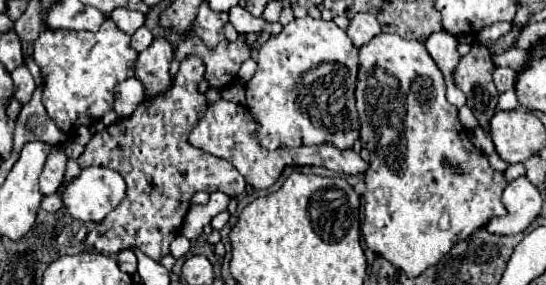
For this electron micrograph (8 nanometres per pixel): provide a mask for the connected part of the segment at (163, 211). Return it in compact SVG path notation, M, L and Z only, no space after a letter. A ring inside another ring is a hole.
M190 55L182 61L180 71L174 77L174 85L168 91L156 95L154 99L146 99L130 117L96 133L78 157L80 167L102 165L118 171L126 181L126 197L104 221L96 223L86 237L88 245L92 245L98 253L118 255L122 249L138 247L150 259L160 261L170 253L172 239L180 235L180 223L196 191L222 191L230 197L244 191L246 181L236 167L232 167L232 163L188 143L190 131L208 109L206 97L198 93L202 75L202 61Z

